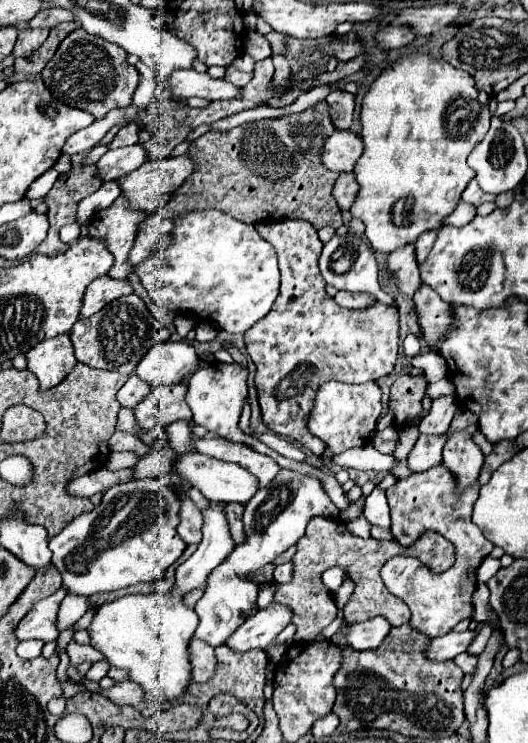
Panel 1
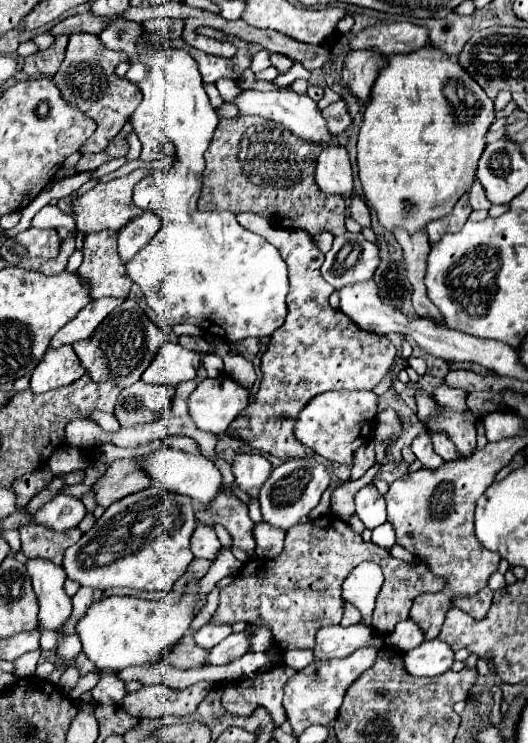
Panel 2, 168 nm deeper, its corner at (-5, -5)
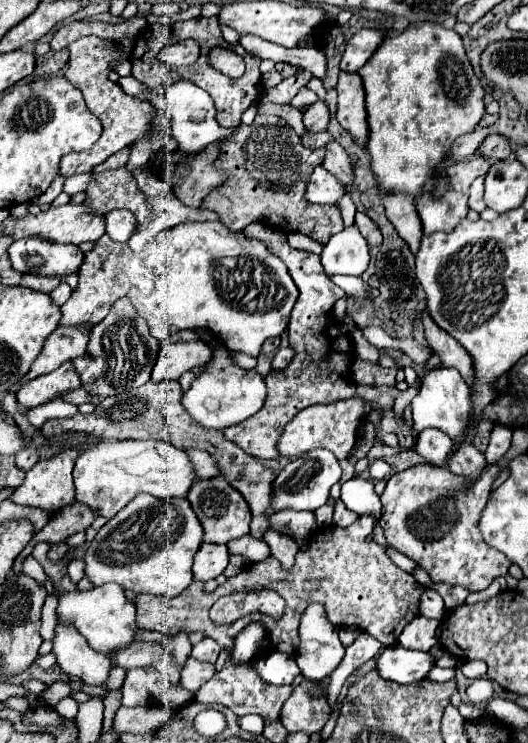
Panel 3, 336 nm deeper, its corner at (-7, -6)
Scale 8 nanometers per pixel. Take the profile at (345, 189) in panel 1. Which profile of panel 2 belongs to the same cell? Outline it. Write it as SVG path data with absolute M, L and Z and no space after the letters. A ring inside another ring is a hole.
M351 195L351 217L353 217L361 227L371 227L369 209L367 209L367 205L365 205L359 197L355 197L355 195Z

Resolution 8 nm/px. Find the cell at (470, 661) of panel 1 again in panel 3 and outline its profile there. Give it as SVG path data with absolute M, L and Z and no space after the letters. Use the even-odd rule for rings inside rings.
M435 666L431 672L429 672L429 676L427 678L431 678L431 680L437 680L437 682L445 682L445 680L451 680L453 676L455 676L456 668L441 668L439 666Z

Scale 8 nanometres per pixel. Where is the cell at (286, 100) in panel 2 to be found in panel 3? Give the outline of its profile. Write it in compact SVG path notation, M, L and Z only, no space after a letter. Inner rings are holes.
M331 140L323 150L325 150L325 158L323 158L325 170L337 174L337 178L341 178L343 186L349 188L351 186L351 162L347 158L347 152L341 148L341 144L337 140Z

